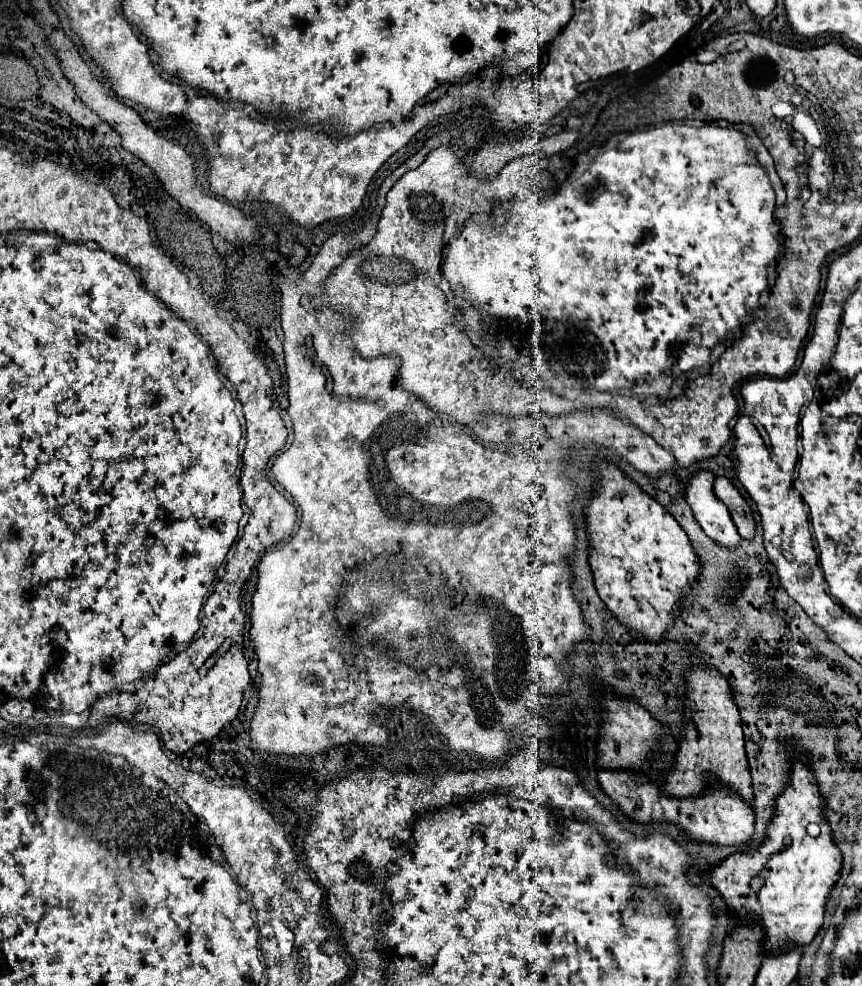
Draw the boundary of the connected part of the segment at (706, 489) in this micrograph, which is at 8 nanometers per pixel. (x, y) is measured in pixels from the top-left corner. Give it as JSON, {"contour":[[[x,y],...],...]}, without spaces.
{"contour":[[[700,469],[684,483],[684,499],[694,511],[694,519],[710,539],[724,547],[736,547],[742,537],[738,535],[726,505],[722,505],[722,501],[718,501],[712,493],[712,483],[714,473],[708,469]]]}

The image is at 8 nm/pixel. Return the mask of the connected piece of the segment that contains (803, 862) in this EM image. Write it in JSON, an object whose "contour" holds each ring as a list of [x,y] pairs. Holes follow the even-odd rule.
{"contour":[[[792,747],[790,755],[790,779],[776,797],[774,817],[766,827],[762,845],[738,851],[702,875],[722,893],[728,907],[736,907],[732,909],[732,915],[740,917],[740,921],[756,921],[764,927],[766,953],[812,943],[822,927],[824,907],[842,869],[842,853],[824,819],[824,797],[820,797],[808,755],[798,747]],[[810,823],[820,825],[818,837],[808,835],[806,827]],[[754,877],[762,877],[764,885],[754,889]]]}

